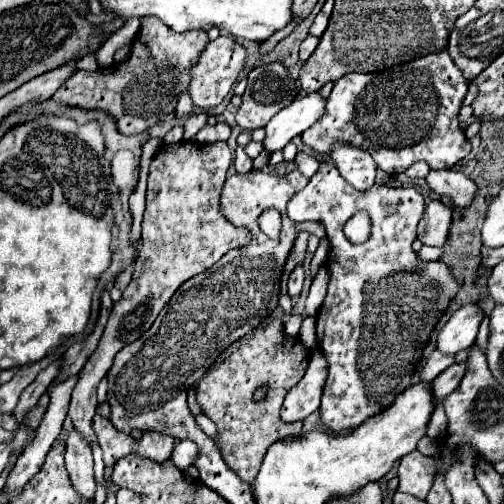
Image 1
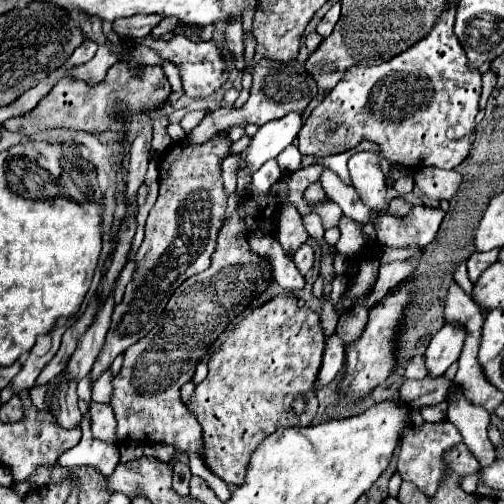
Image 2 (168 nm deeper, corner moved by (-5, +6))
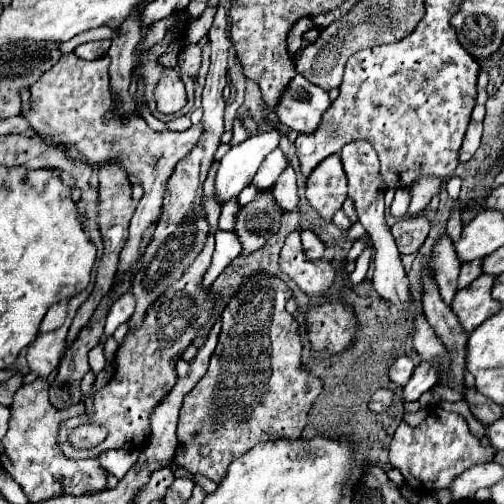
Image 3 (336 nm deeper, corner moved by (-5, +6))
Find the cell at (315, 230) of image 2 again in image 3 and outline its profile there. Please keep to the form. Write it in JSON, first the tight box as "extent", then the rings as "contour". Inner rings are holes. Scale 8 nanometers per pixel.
{"extent":[273,163,299,211],"contour":[[[289,163],[285,167],[285,171],[279,175],[279,179],[273,185],[273,195],[277,199],[277,203],[285,209],[291,211],[295,207],[299,207],[299,187],[297,187],[297,173],[293,169],[293,165]]]}

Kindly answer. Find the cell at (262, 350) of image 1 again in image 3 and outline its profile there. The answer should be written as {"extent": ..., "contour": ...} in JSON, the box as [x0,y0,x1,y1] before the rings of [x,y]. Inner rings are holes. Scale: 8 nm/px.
{"extent":[173,273,321,483],"contour":[[[257,273],[257,275],[251,275],[247,277],[239,291],[235,293],[235,297],[231,297],[229,305],[225,307],[223,315],[221,315],[221,321],[223,321],[223,327],[221,327],[221,335],[219,335],[219,343],[211,355],[211,363],[209,363],[209,369],[207,373],[203,375],[203,379],[193,387],[193,391],[185,397],[183,401],[183,407],[181,407],[181,415],[179,415],[179,425],[177,425],[177,441],[179,441],[179,447],[175,449],[175,455],[173,455],[173,463],[177,467],[183,467],[187,469],[191,475],[205,475],[209,477],[211,481],[219,483],[221,477],[225,475],[225,469],[229,467],[229,463],[241,455],[245,455],[249,449],[253,449],[257,443],[265,443],[265,441],[277,441],[277,439],[297,439],[301,435],[301,429],[305,427],[305,421],[307,421],[307,413],[315,401],[315,397],[319,395],[321,391],[321,381],[311,375],[309,371],[301,369],[301,337],[299,337],[299,331],[297,331],[297,321],[285,311],[285,303],[287,299],[291,299],[291,289],[287,287],[285,281],[281,281],[279,277],[273,277],[273,275],[267,275],[267,273]]]}

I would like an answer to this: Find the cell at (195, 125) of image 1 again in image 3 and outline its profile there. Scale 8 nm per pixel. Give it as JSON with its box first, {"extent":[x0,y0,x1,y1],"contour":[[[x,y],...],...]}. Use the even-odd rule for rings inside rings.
{"extent":[167,115,191,133],"contour":[[[189,115],[177,117],[177,119],[173,119],[173,121],[169,121],[169,123],[167,123],[167,129],[169,129],[169,131],[177,131],[177,133],[187,131],[189,127],[191,127],[191,119],[189,119]]]}

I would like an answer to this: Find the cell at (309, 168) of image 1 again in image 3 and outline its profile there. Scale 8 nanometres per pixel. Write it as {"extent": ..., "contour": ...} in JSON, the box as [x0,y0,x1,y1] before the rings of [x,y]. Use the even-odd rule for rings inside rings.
{"extent":[391,215,429,255],"contour":[[[423,215],[401,217],[393,225],[393,231],[391,231],[391,235],[393,235],[393,239],[395,239],[401,255],[417,253],[417,249],[425,241],[427,233],[429,233],[429,219],[423,217]]]}

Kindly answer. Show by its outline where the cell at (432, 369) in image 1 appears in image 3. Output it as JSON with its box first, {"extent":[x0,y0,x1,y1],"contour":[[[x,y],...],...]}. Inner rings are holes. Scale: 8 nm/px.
{"extent":[389,357,415,385],"contour":[[[397,357],[395,359],[395,363],[389,367],[389,379],[395,383],[395,385],[405,385],[407,381],[409,381],[409,377],[413,375],[413,369],[415,369],[415,365],[413,365],[413,361],[411,361],[411,357]]]}

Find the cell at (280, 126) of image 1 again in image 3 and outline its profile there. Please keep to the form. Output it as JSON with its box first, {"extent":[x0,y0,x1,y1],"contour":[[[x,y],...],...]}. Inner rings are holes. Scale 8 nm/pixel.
{"extent":[215,131,281,205],"contour":[[[265,131],[229,149],[221,159],[215,177],[215,199],[219,205],[237,197],[251,183],[259,165],[273,149],[279,147],[279,141],[281,135],[277,131]]]}

